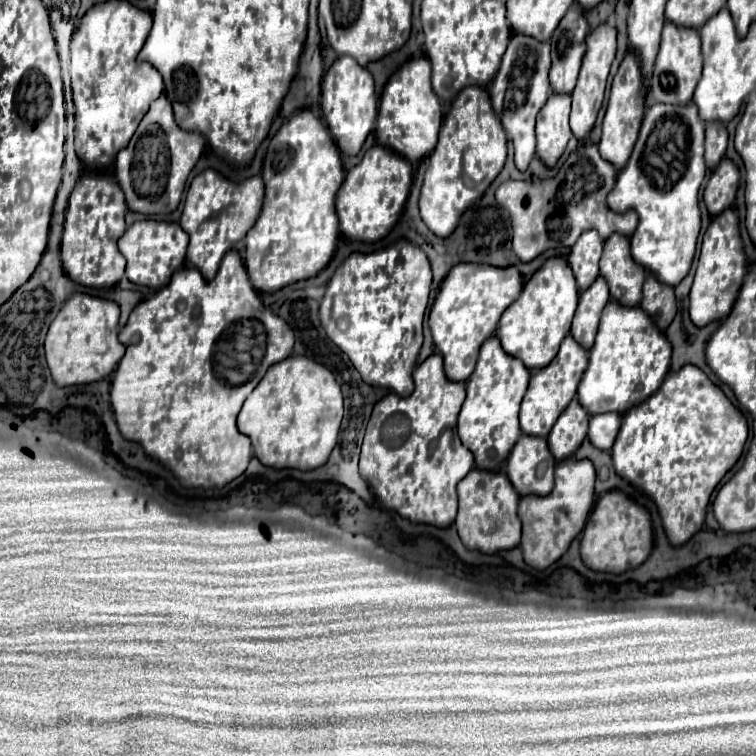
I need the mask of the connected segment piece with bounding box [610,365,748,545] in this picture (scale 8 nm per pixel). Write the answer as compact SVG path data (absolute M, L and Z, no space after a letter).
M684 365L678 373L670 371L662 387L650 395L650 399L630 407L622 413L622 425L612 445L612 459L616 473L638 485L658 505L666 535L672 545L686 543L696 531L700 531L706 515L706 505L714 487L726 475L726 471L738 461L748 437L746 417L730 403L718 385L714 385L706 373L696 365Z

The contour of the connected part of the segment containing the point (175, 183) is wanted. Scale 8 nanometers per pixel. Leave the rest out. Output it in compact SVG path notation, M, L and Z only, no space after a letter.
M160 95L142 117L130 143L116 155L116 179L126 195L128 209L144 215L172 213L180 203L186 179L204 145L204 135L198 135L198 131L182 131L176 125L170 101L166 95Z

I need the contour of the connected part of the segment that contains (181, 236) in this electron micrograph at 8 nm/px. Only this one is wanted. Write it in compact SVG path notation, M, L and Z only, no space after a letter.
M136 221L132 223L122 239L118 239L118 249L126 257L126 277L136 285L146 285L160 289L164 287L172 273L184 265L188 247L188 235L178 223L168 221Z

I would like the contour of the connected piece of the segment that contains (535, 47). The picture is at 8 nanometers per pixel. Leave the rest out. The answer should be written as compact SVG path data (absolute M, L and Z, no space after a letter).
M516 33L510 39L508 49L502 57L502 65L500 65L494 81L488 87L494 111L500 117L508 139L514 143L514 161L516 161L516 167L520 171L524 171L528 167L530 159L534 157L536 113L546 103L548 95L552 93L552 87L550 87L550 81L548 81L550 67L552 67L550 43L548 41L538 41L538 39L522 35L522 33Z

